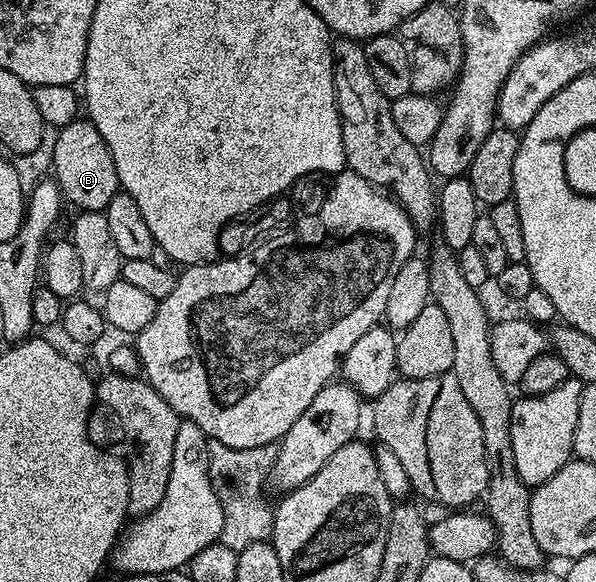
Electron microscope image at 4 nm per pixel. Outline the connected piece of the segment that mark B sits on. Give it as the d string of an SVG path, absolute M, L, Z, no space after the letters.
M78 117L70 125L59 128L54 146L51 174L60 187L60 194L69 203L72 202L80 211L103 211L110 205L112 198L121 190L118 173L114 169L114 157L110 157L110 149L106 141L102 141L102 133L87 117Z

